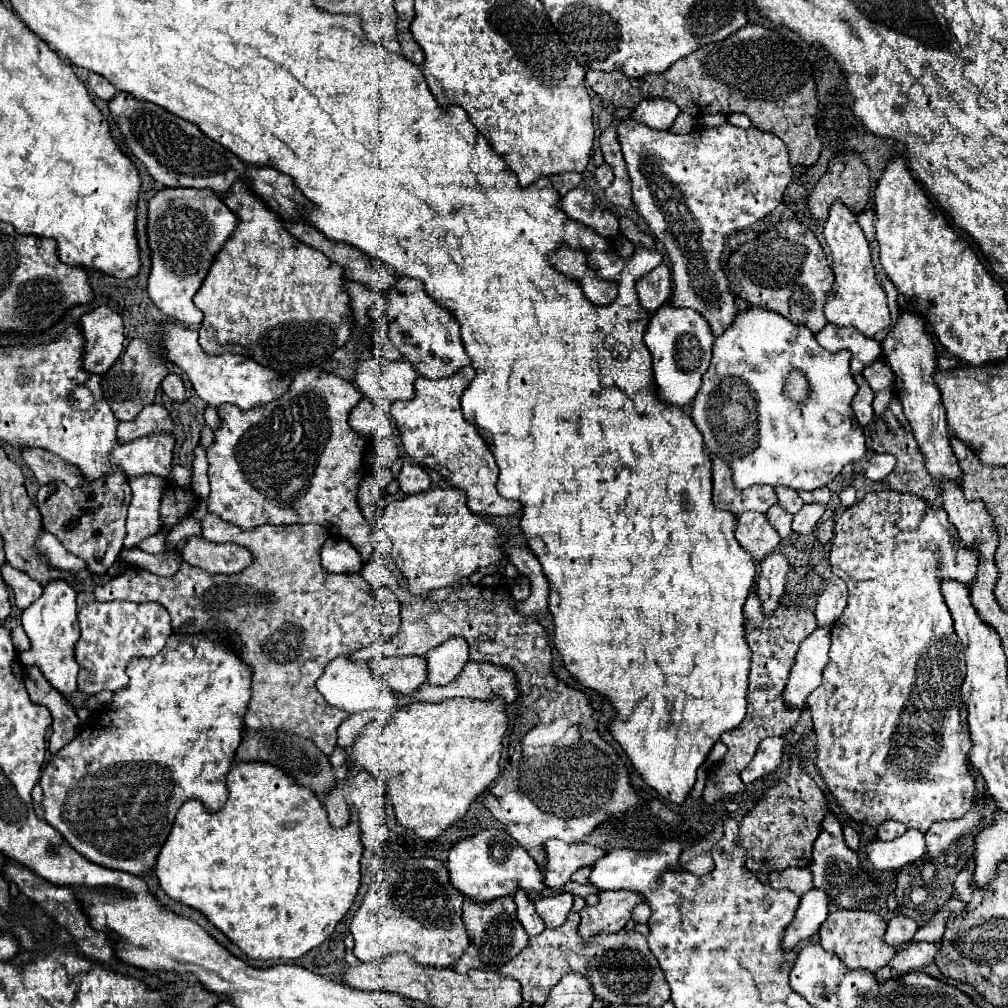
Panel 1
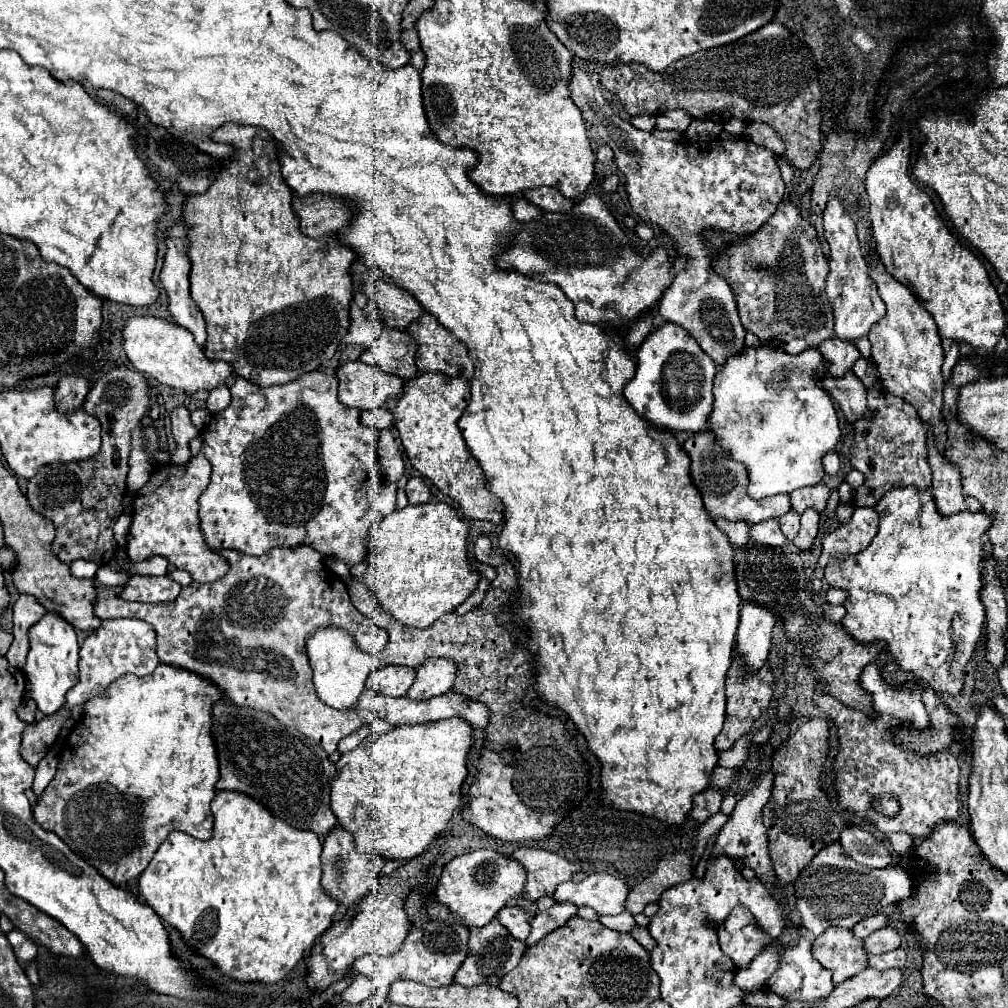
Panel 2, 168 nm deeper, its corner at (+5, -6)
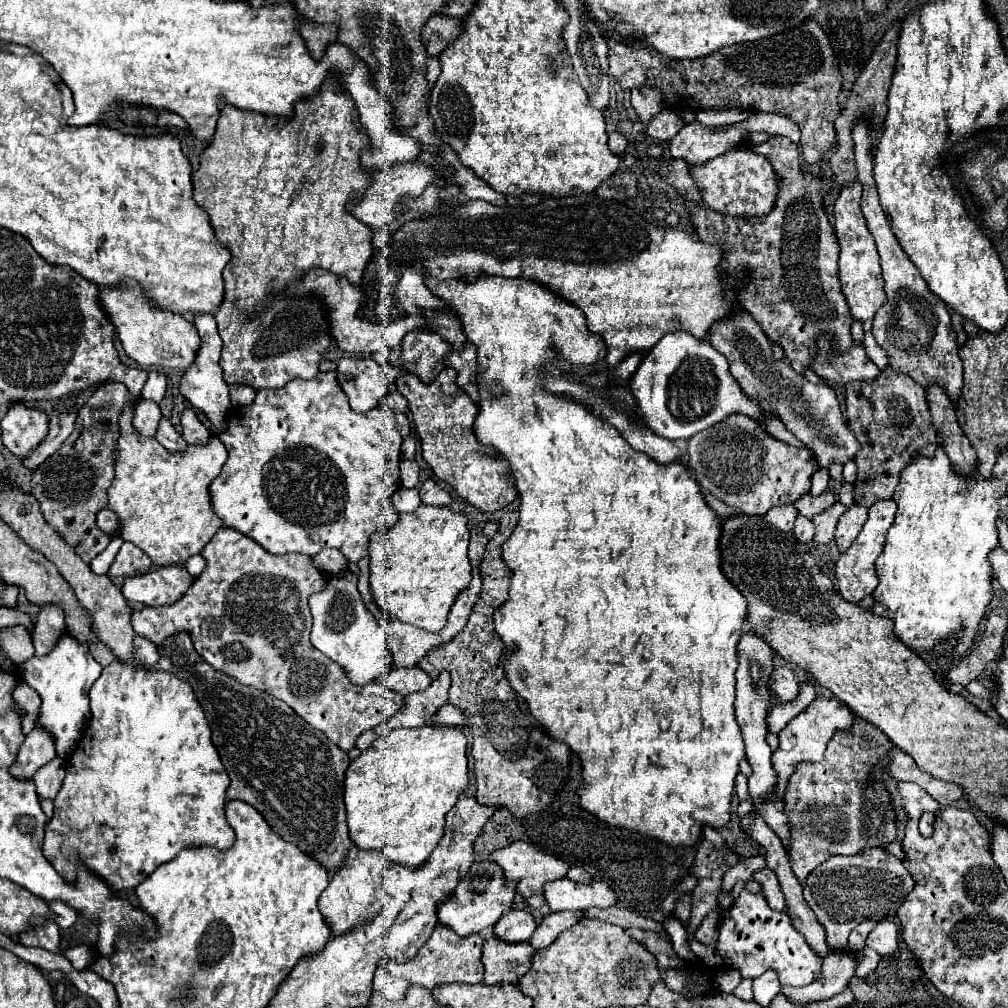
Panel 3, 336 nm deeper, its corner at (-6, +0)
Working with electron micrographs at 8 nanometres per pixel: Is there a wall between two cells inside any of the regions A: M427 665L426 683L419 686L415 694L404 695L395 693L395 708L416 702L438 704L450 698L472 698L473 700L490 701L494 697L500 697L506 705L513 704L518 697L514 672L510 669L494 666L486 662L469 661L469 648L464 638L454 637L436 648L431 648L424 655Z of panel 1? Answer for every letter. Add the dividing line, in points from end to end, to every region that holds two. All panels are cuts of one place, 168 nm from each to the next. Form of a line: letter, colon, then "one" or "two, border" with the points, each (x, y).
A: two, border (469, 661), (448, 683), (443, 685), (426, 683)

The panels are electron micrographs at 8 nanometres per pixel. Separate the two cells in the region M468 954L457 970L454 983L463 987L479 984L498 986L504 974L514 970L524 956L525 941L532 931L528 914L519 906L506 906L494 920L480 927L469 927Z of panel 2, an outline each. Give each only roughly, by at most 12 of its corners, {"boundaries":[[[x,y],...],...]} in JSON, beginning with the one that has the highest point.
{"boundaries":[[[506,906],[496,918],[517,940],[532,931],[528,914],[519,906]],[[496,917],[469,927],[455,973],[463,987],[498,986],[528,946]]]}

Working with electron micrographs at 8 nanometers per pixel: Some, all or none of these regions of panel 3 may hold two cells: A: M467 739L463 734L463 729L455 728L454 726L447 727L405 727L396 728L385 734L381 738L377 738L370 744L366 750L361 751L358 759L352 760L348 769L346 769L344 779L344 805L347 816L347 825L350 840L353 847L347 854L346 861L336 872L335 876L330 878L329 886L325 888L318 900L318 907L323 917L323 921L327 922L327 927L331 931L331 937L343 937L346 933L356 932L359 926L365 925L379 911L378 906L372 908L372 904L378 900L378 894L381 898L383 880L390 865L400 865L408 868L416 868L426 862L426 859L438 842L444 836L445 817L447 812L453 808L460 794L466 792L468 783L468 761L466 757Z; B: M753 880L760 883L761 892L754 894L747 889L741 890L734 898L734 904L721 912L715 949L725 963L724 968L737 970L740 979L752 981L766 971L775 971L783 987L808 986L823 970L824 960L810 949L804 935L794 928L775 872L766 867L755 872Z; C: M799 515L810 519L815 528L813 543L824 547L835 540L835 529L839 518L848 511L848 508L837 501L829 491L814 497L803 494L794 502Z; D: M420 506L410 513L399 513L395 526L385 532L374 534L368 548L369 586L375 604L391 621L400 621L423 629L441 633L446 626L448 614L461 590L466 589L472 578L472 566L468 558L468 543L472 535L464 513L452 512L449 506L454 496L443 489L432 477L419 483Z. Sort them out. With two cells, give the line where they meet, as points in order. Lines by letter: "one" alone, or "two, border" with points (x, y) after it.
A: two, border (353, 846), (362, 850), (379, 850), (391, 864)
B: two, border (762, 891), (766, 902), (772, 908), (787, 913)
C: two, border (837, 501), (828, 509), (818, 513), (811, 521)
D: two, border (420, 503), (434, 505), (448, 507)

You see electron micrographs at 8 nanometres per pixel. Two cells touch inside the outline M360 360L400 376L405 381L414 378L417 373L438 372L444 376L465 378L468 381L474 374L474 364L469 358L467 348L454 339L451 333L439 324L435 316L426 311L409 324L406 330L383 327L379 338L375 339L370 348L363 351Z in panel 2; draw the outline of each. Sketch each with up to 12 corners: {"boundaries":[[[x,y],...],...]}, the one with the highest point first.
{"boundaries":[[[429,312],[403,332],[418,373],[473,377],[467,348]],[[385,326],[360,360],[407,381],[415,342]]]}

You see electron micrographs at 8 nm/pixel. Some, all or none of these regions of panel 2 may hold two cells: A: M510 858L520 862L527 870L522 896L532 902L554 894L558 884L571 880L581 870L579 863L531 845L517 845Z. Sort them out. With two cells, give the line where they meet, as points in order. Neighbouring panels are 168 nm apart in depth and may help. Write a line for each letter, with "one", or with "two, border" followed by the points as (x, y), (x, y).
A: one

